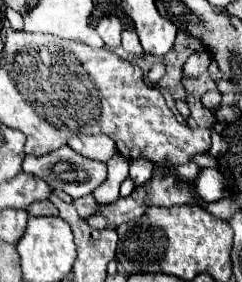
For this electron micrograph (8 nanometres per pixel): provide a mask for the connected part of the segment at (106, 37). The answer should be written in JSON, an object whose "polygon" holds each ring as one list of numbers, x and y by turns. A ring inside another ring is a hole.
{"polygon":[[106,16,98,22,96,32,100,34,100,38,104,40,104,44,108,48,118,48,120,46,120,34,122,34,122,24,116,16]]}

